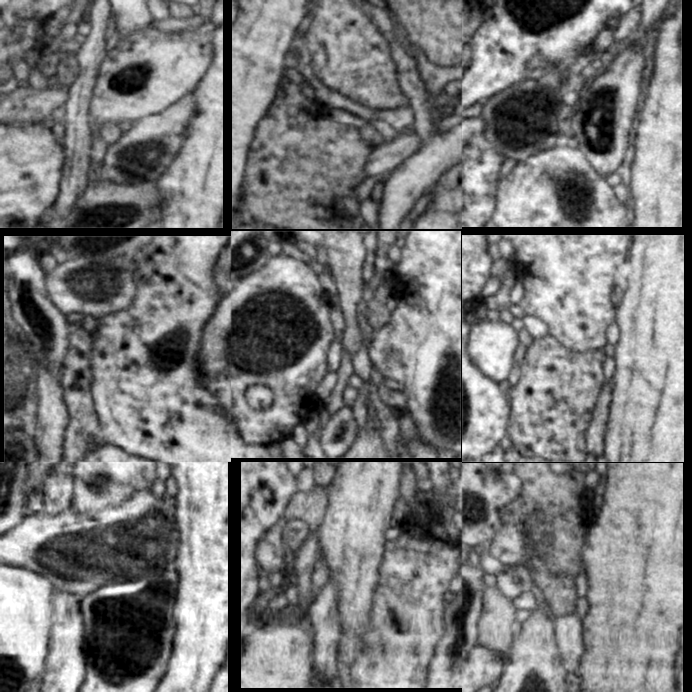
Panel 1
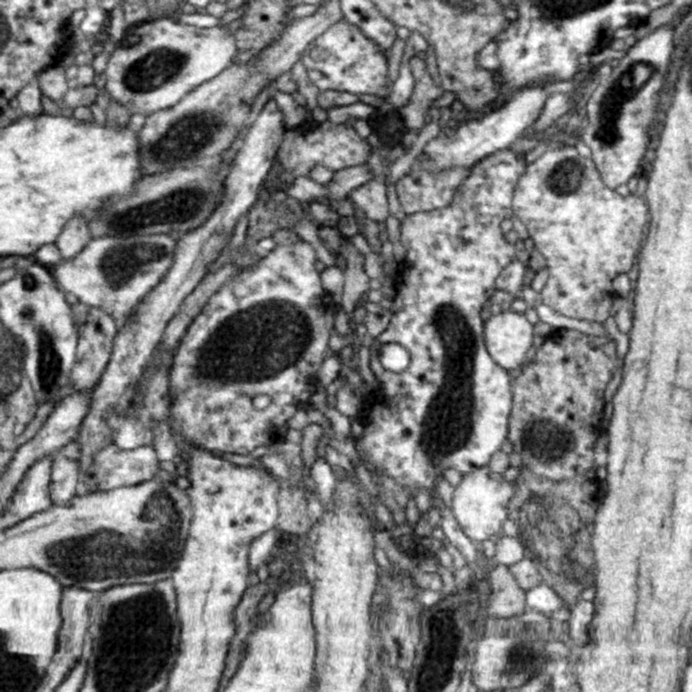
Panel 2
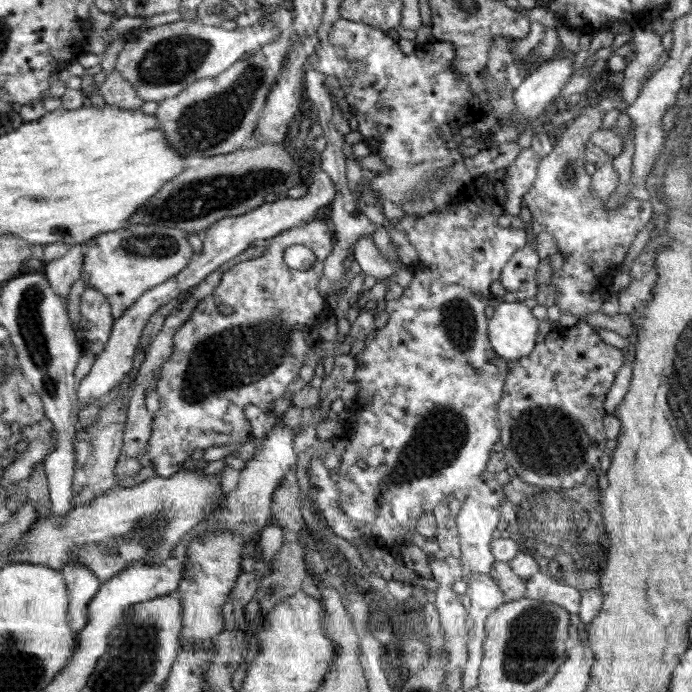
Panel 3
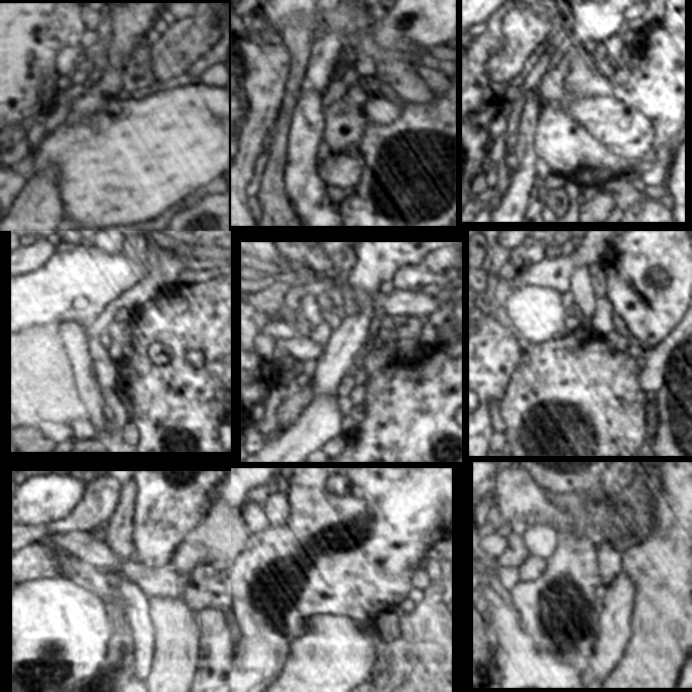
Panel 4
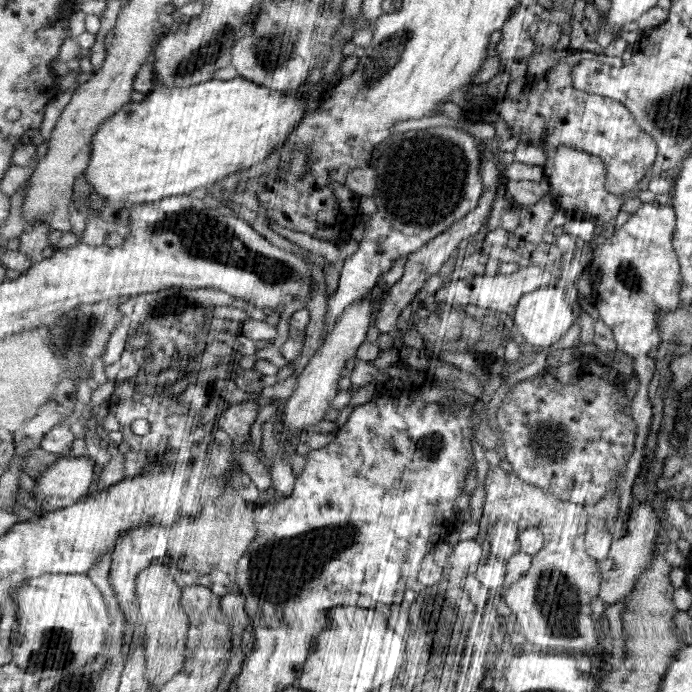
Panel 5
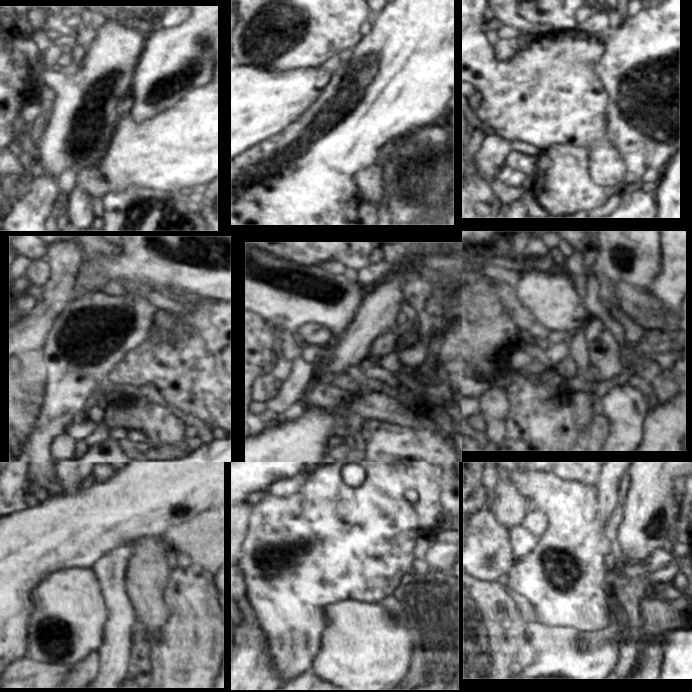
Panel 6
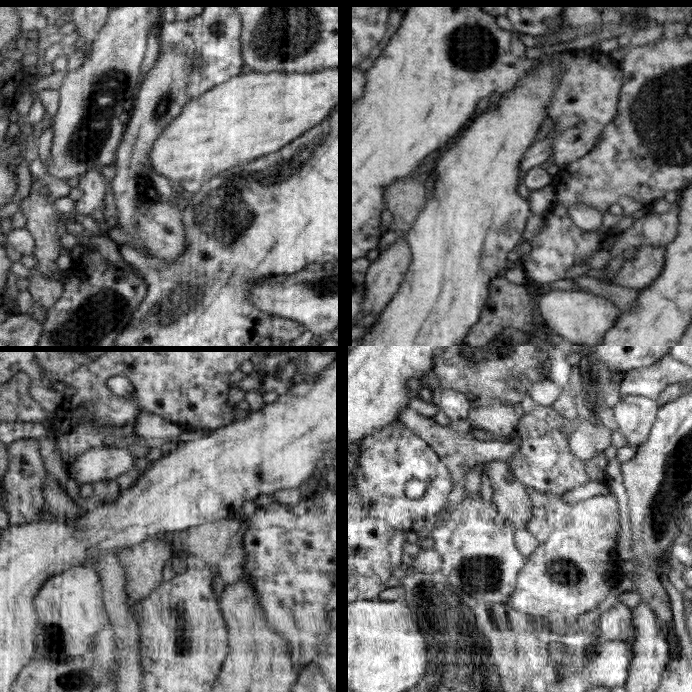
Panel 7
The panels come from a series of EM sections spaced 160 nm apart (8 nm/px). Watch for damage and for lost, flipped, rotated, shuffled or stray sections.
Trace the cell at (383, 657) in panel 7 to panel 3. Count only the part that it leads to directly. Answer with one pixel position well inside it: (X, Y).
(296, 655)

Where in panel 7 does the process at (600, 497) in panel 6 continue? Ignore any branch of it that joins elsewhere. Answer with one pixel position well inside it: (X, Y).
(634, 416)

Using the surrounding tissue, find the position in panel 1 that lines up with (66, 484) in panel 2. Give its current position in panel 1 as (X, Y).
(62, 484)

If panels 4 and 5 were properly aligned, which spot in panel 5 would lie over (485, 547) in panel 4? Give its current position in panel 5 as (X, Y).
(474, 551)

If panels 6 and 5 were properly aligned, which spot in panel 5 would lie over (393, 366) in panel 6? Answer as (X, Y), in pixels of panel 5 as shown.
(379, 355)

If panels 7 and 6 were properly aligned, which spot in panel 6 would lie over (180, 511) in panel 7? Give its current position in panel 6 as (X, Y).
(183, 501)

